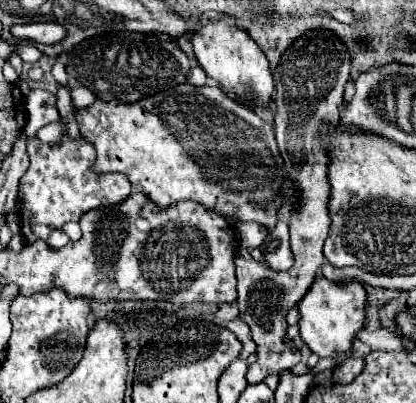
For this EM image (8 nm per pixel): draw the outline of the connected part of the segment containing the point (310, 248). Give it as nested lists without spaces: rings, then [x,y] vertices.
[[[311,30],[305,36],[301,36],[283,54],[279,66],[273,72],[275,88],[277,88],[277,96],[275,96],[275,104],[277,104],[277,110],[275,110],[275,136],[277,136],[281,156],[285,160],[287,178],[291,178],[291,182],[295,182],[295,186],[299,186],[299,194],[303,194],[303,208],[299,206],[299,210],[291,210],[291,218],[289,218],[289,232],[293,236],[293,252],[295,252],[295,264],[293,264],[291,270],[285,270],[285,272],[265,270],[263,264],[259,264],[259,262],[255,262],[251,258],[247,248],[239,248],[239,252],[237,252],[237,292],[239,292],[237,306],[239,306],[241,318],[251,328],[253,342],[257,344],[257,360],[249,366],[247,373],[247,382],[249,384],[259,384],[269,374],[279,376],[281,372],[285,372],[287,368],[291,368],[293,364],[297,364],[301,360],[301,354],[297,354],[295,346],[287,344],[285,316],[307,294],[313,280],[317,278],[319,266],[323,264],[323,242],[327,238],[331,218],[329,218],[329,212],[327,212],[327,202],[329,202],[327,152],[325,152],[325,140],[323,140],[323,136],[319,136],[319,126],[321,126],[323,120],[339,122],[339,116],[341,116],[339,108],[341,108],[341,102],[343,102],[345,84],[349,80],[349,66],[351,64],[349,64],[347,50],[345,50],[343,42],[335,38],[335,34],[331,34],[329,30]]]

